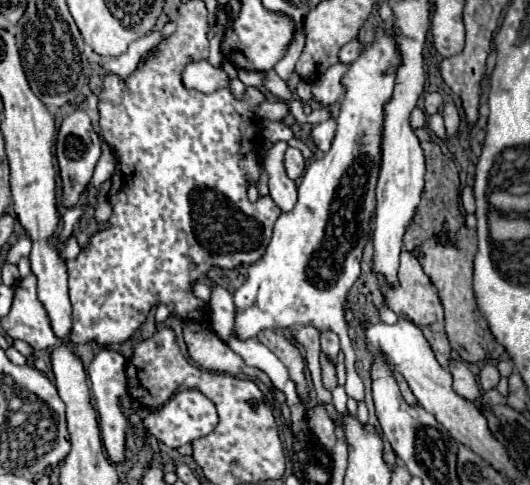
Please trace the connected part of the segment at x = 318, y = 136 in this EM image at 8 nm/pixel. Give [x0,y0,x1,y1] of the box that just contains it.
[310,118,336,152]

